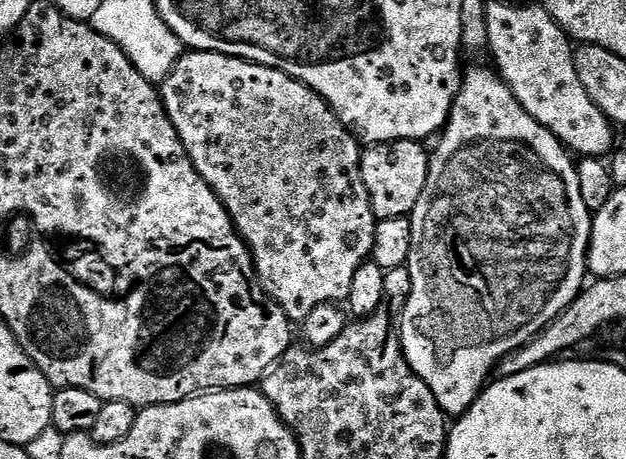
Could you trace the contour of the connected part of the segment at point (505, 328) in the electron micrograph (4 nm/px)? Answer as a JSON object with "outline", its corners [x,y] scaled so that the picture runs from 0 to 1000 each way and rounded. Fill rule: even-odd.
{"outline":[[[756,144],[741,155],[736,187],[724,214],[724,233],[717,246],[717,264],[709,283],[703,285],[704,312],[690,320],[682,375],[682,401],[676,410],[676,427],[669,427],[669,444],[663,444],[657,468],[657,558],[652,566],[653,610],[650,647],[641,671],[637,695],[637,743],[647,769],[647,789],[655,808],[688,845],[701,889],[714,906],[735,906],[749,895],[757,871],[768,861],[778,839],[778,826],[794,791],[816,767],[842,749],[906,662],[919,656],[938,614],[941,577],[941,516],[947,495],[947,466],[931,444],[931,425],[925,418],[925,383],[911,329],[896,316],[882,288],[867,279],[861,261],[855,261],[823,218],[816,192],[800,172],[792,150],[775,144]]]}

